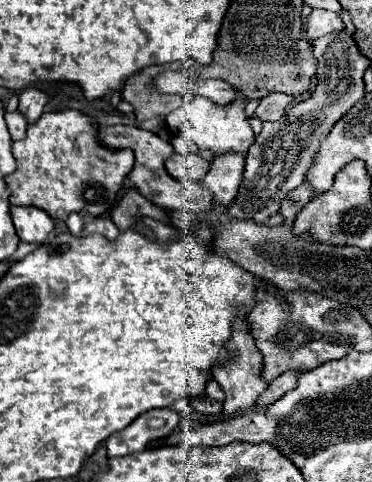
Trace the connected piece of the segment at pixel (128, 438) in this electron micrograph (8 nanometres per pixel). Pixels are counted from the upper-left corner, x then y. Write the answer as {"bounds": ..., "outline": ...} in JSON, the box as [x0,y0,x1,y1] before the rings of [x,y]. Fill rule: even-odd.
{"bounds":[107,408,179,456],"outline":[[[171,408],[151,410],[143,412],[135,422],[131,422],[127,428],[115,432],[107,440],[107,456],[129,456],[135,452],[141,452],[147,448],[149,440],[165,438],[173,434],[175,426],[179,424],[179,412]]]}

